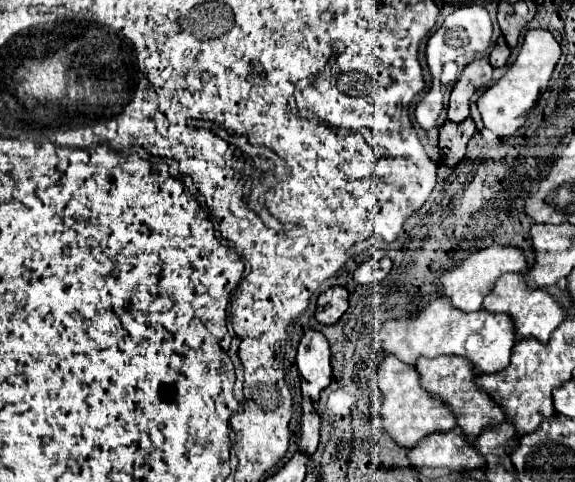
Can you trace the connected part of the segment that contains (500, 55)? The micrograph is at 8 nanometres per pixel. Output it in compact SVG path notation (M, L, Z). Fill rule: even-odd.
M499 36L499 38L497 38L495 48L493 48L491 56L489 56L489 64L491 64L493 68L501 68L501 66L505 66L507 58L509 58L509 46L507 46L505 38L503 38L503 36Z

